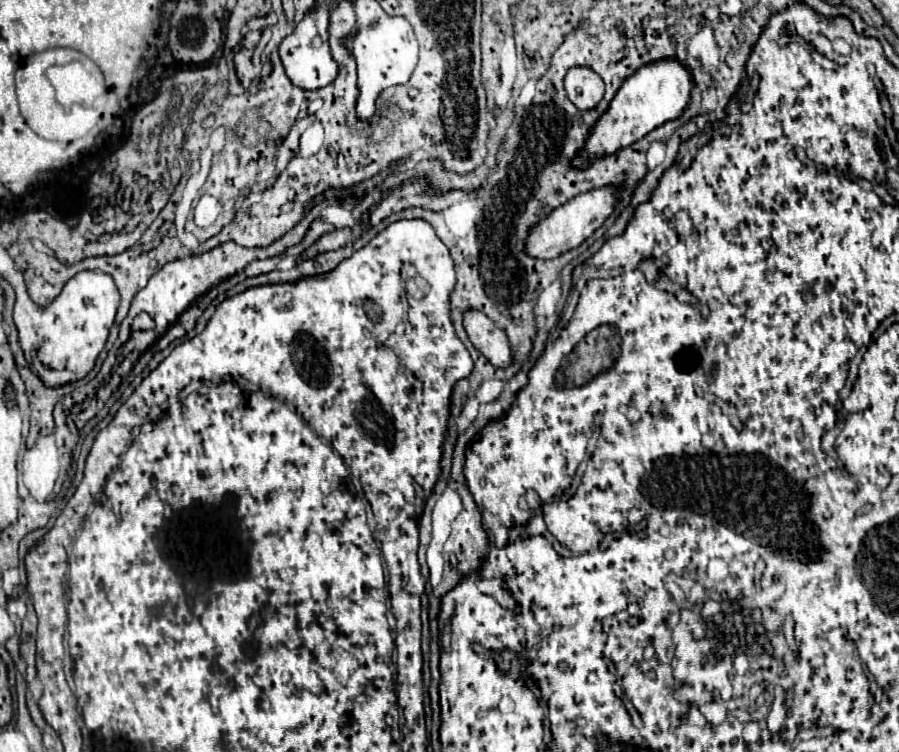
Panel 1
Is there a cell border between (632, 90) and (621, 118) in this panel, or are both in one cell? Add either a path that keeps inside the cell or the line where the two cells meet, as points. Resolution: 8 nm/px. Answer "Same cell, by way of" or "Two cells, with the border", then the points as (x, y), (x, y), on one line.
Same cell, by way of (628, 108), (620, 111)

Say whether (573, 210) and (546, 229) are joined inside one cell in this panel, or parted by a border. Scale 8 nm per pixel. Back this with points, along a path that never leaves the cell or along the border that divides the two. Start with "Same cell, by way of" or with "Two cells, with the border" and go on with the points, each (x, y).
Same cell, by way of (556, 220)

